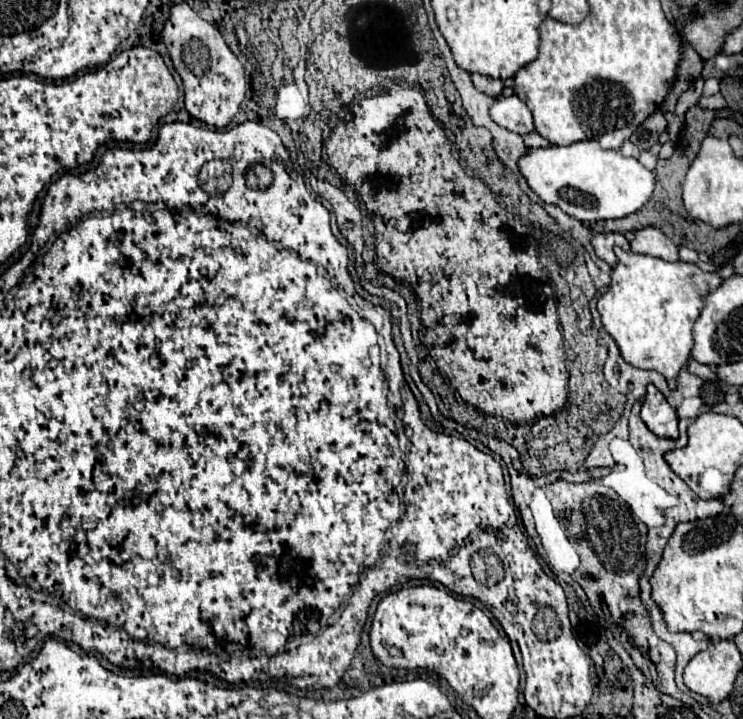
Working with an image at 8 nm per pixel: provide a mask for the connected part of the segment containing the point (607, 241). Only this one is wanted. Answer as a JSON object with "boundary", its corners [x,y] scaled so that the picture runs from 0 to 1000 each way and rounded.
{"boundary":[[[808,324],[808,327],[799,327],[797,332],[797,344],[802,349],[802,355],[808,360],[813,360],[818,369],[829,369],[829,355],[826,355],[826,344],[837,344],[840,349],[848,349],[848,338],[845,332],[837,327],[837,324]]]}

